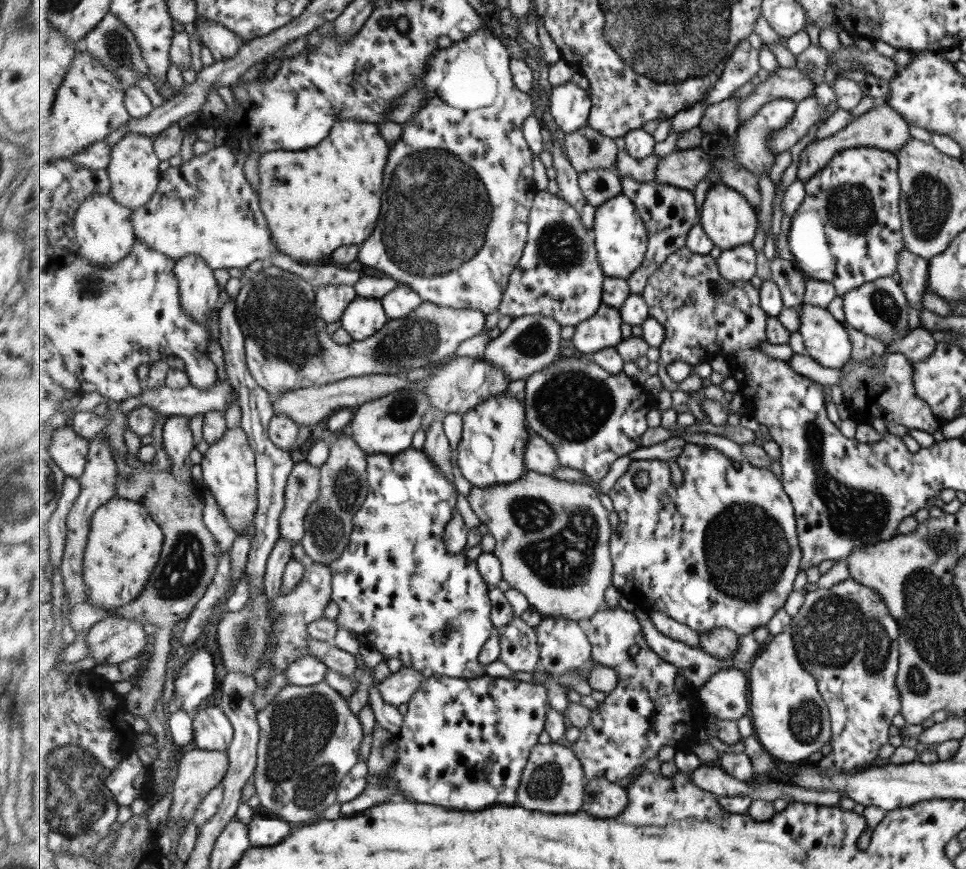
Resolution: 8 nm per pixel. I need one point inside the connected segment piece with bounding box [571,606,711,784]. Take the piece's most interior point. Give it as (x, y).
(653, 706)

